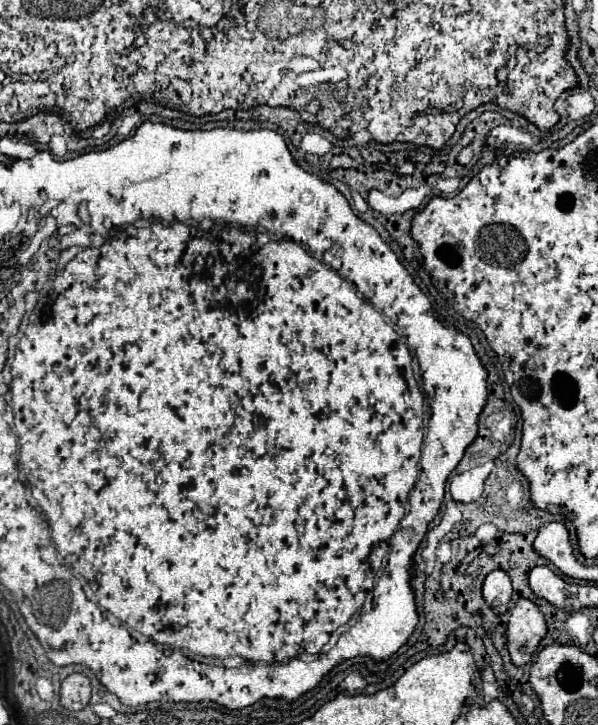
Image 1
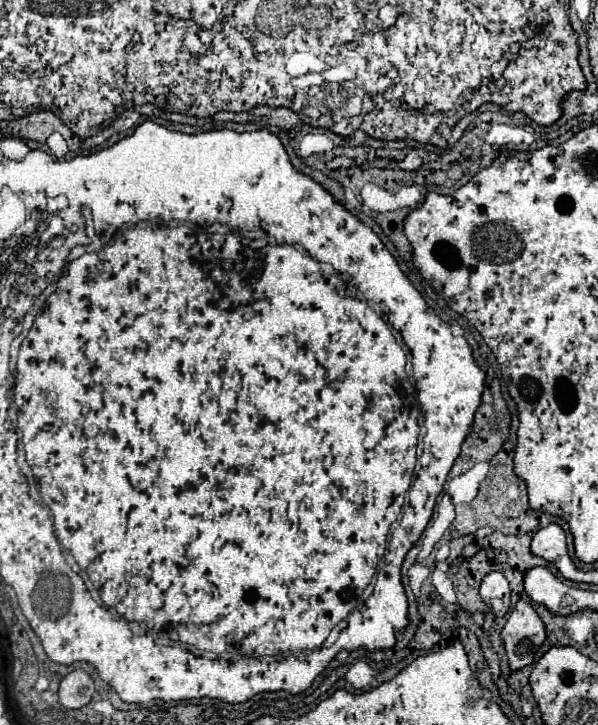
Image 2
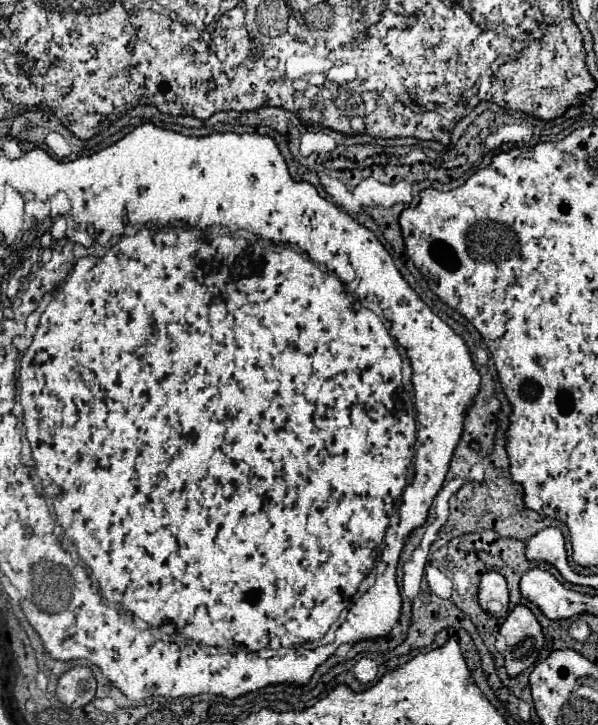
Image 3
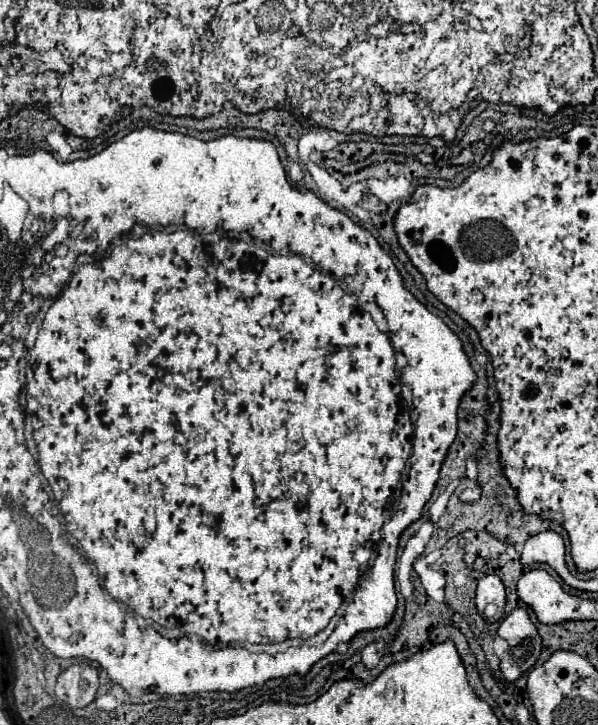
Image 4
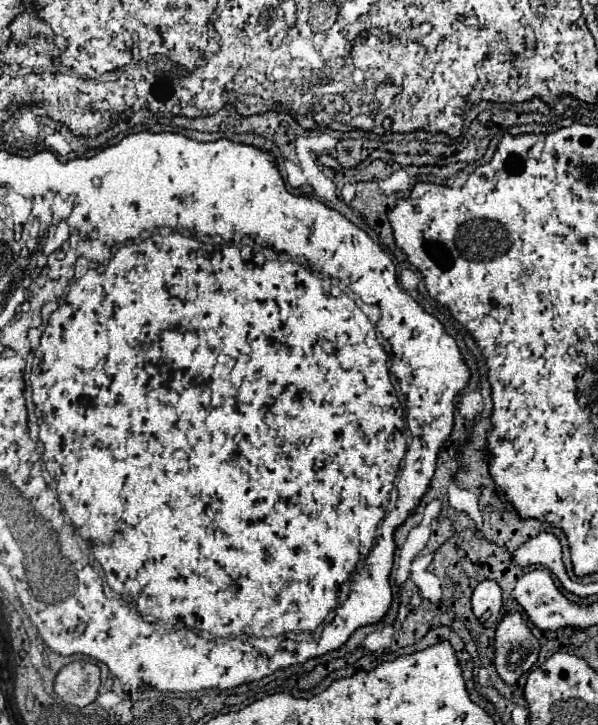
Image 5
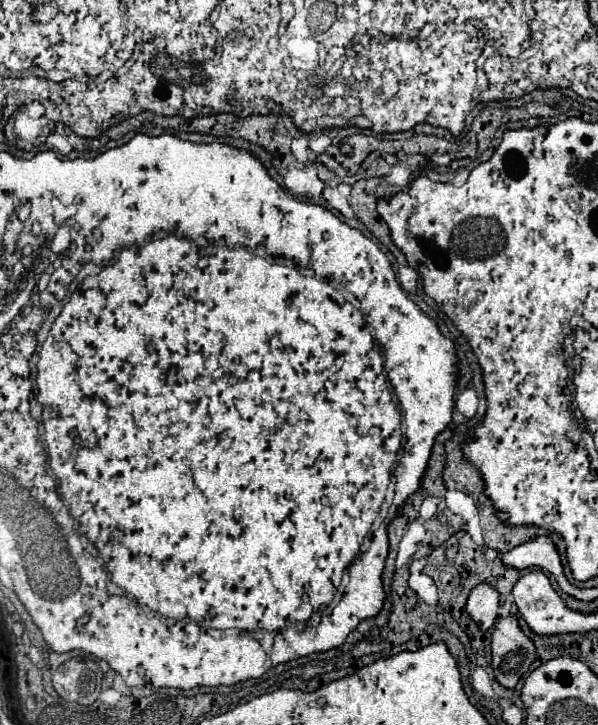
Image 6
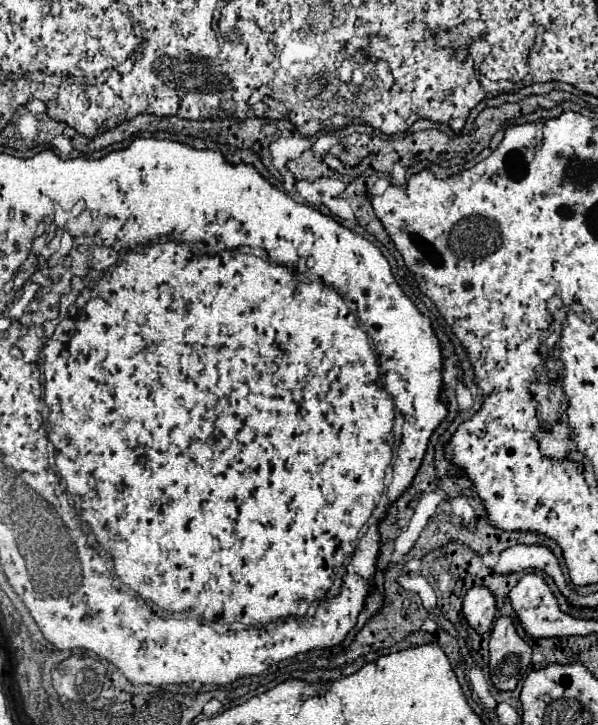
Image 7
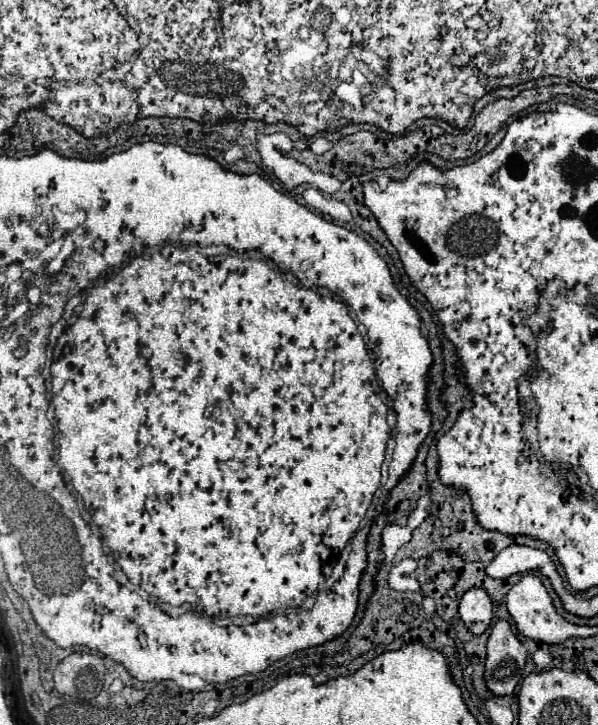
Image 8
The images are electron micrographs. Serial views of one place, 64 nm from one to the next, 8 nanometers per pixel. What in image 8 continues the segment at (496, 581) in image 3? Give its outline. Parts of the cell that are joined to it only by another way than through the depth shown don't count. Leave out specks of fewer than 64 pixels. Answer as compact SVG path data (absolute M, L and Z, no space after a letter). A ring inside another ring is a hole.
M472 588L462 596L458 604L458 614L464 626L472 634L480 636L492 622L492 600L484 592L484 588Z

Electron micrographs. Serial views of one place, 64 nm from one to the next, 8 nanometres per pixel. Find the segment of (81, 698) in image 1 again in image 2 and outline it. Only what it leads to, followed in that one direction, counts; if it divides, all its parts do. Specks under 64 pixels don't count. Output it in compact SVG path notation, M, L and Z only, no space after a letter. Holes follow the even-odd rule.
M72 670L66 674L58 688L60 704L66 708L82 708L92 700L94 680L84 670Z

